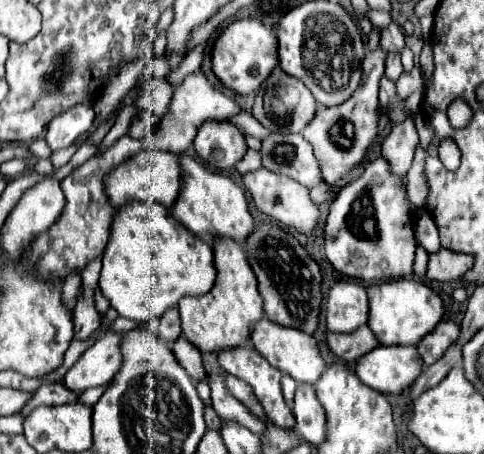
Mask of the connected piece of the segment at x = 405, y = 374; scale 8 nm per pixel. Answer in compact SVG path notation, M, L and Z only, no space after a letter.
M377 346L355 362L357 378L383 394L399 394L421 374L415 346Z

